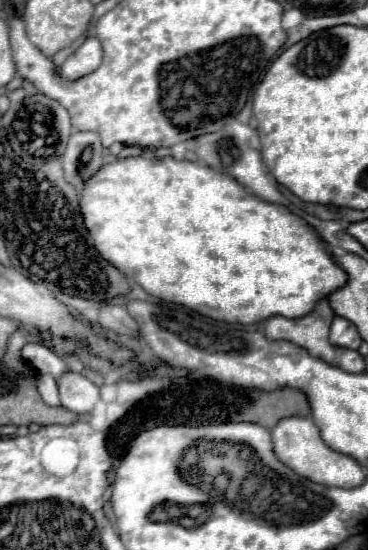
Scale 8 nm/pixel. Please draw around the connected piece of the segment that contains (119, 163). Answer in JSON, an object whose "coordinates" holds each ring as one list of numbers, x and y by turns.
{"coordinates":[[173,157,115,159,113,163,103,165,95,175,91,175,91,179,87,179,87,183,83,183,83,187,79,187,79,205,83,211,83,225,87,227,87,233,91,235,91,243,95,243,95,249,99,251,99,255,103,255,103,259,107,259,109,263,115,263,115,267,119,267,119,271,123,271,123,275,127,275,129,279,139,281,139,285,149,295,153,295,161,301,167,301,167,303,183,305,191,311,197,311,205,317,211,317,217,321,249,325,249,323,259,323,263,319,269,319,271,315,283,315,289,319,303,317,315,307,315,303,319,299,323,299,329,293,333,293,335,289,343,287,347,281,345,271,333,261,331,253,325,249,325,243,321,241,321,237,315,233,315,229,309,223,305,223,297,215,293,215,283,205,273,205,273,203,261,201,259,197,251,195,245,187,241,187,235,179,231,179,211,167,205,167,197,161,177,161]]}

